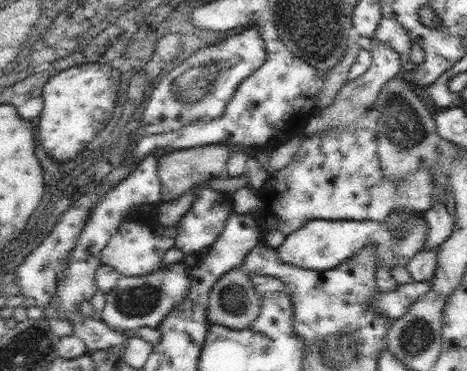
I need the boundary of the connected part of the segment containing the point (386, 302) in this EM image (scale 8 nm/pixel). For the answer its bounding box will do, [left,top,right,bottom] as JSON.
[371,280,431,320]

